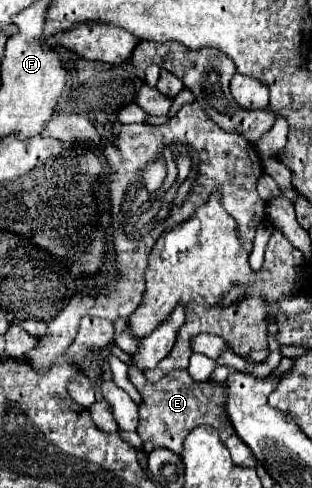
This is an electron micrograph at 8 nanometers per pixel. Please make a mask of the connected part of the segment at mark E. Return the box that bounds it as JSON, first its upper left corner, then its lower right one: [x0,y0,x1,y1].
[129,367,257,467]

